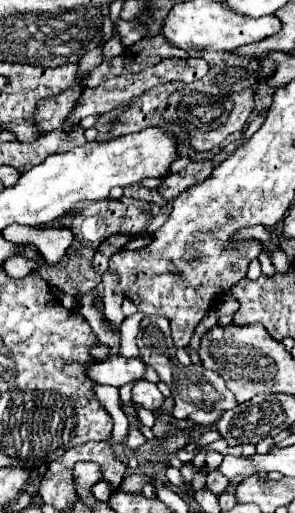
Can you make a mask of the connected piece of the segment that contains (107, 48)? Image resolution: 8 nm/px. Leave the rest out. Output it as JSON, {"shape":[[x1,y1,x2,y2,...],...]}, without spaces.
{"shape":[[114,35,106,45,104,45,104,59,112,59,116,55,124,53,124,47,120,45,120,39]]}

